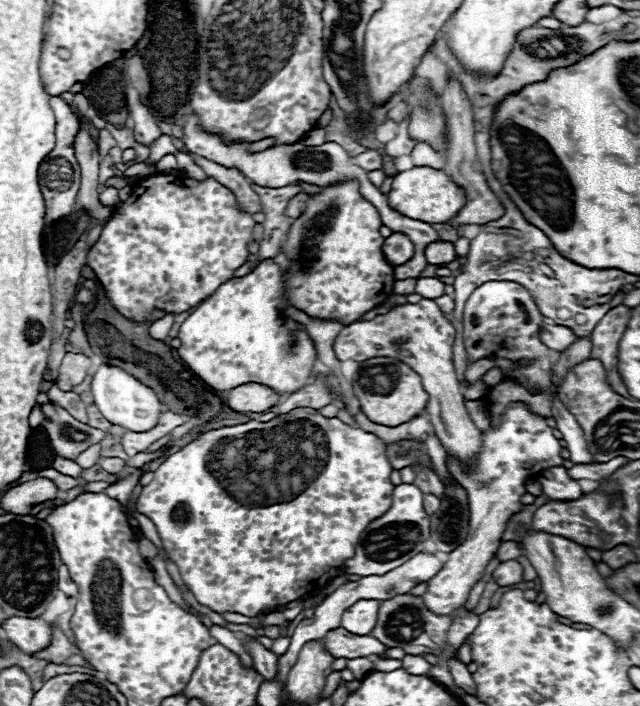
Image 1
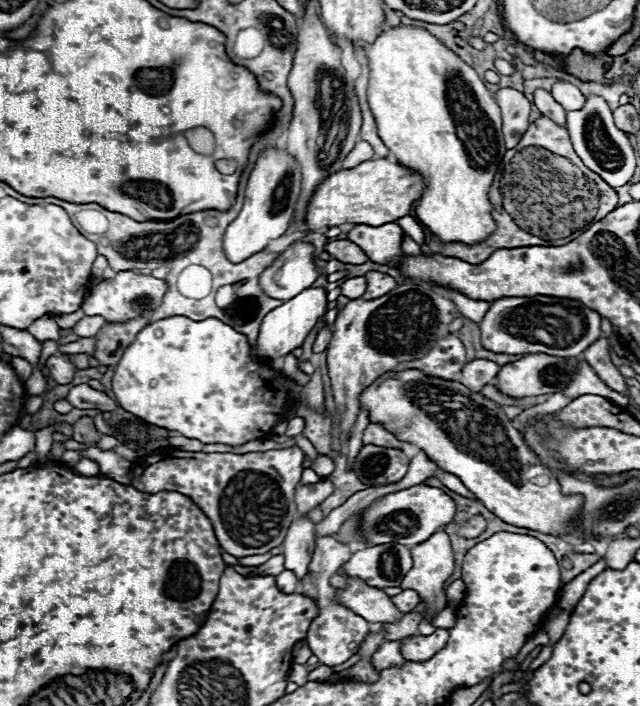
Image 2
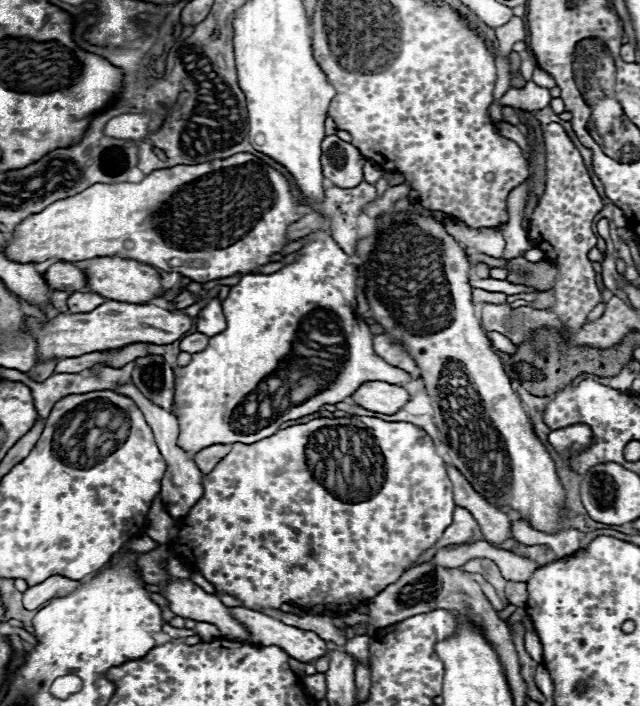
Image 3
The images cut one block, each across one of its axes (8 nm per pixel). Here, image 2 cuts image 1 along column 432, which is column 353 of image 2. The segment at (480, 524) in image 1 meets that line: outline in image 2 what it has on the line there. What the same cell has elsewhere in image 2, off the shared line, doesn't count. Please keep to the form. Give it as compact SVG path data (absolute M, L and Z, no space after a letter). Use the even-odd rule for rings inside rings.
M344 572L340 574L346 578L348 588L336 590L338 604L342 604L344 608L350 608L354 614L362 616L368 622L384 622L384 624L396 622L396 614L400 616L400 612L392 604L390 596L384 594L384 590L372 588L364 580L346 576Z

